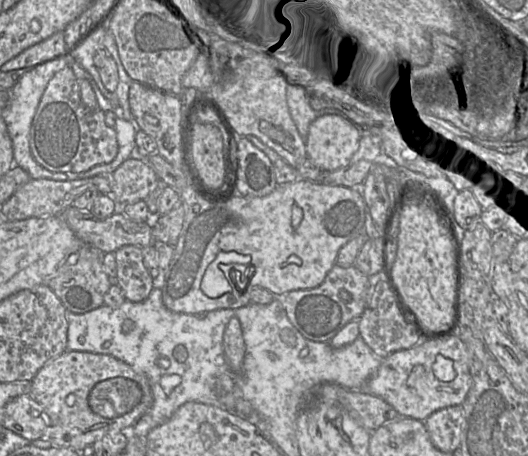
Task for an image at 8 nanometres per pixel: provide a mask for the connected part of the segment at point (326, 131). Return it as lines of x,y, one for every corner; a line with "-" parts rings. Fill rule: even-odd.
341,112
326,113
310,124
305,138
307,156
325,171
346,166
357,151
363,128

